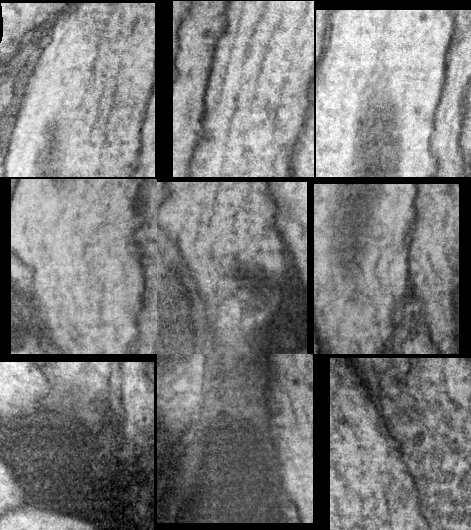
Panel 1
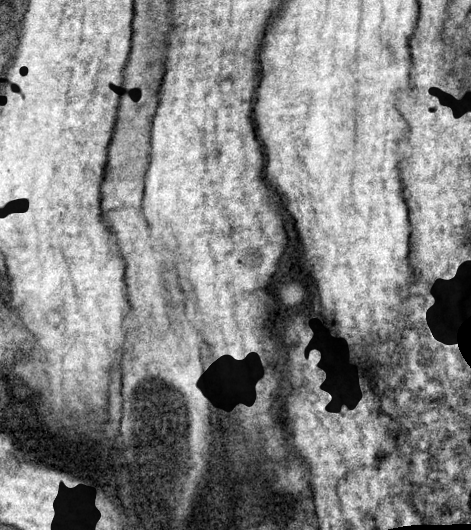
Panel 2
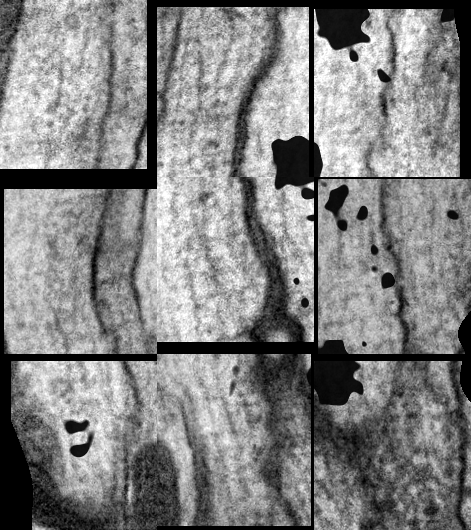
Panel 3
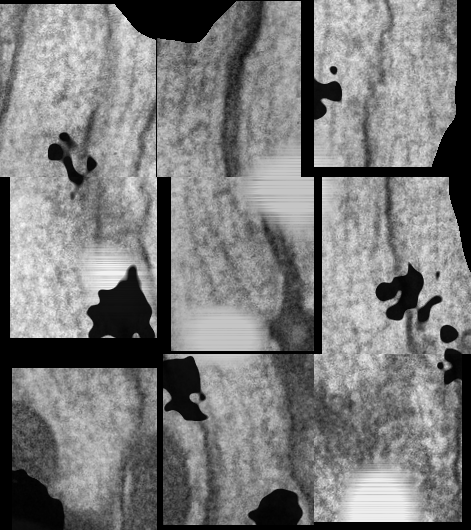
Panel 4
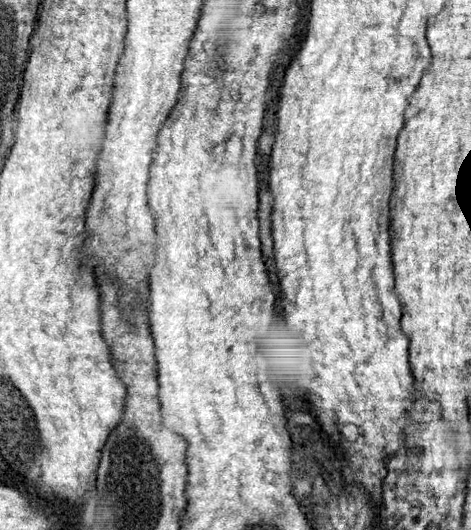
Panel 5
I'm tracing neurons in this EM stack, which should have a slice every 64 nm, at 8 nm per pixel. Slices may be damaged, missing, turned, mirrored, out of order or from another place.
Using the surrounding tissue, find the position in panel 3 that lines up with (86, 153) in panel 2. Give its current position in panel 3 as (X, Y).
(81, 225)

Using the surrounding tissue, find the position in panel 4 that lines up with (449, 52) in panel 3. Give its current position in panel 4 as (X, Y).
(447, 23)

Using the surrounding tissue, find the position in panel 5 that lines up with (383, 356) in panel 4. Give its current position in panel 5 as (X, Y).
(397, 389)

